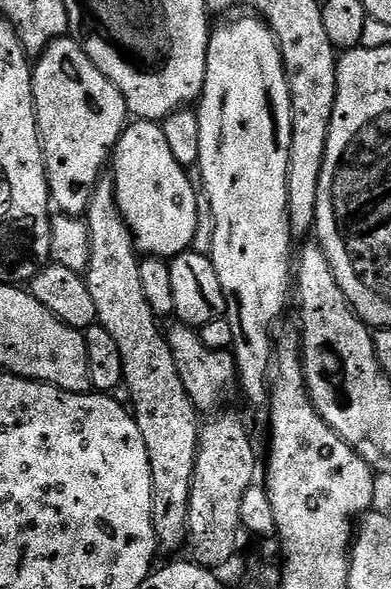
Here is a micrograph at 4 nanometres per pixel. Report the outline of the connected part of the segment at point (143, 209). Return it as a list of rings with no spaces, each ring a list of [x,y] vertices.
[[[134,121],[127,125],[114,147],[113,167],[114,196],[134,239],[135,248],[143,256],[167,261],[191,250],[197,229],[197,201],[200,195],[198,191],[194,192],[194,183],[189,175],[191,172],[173,157],[161,126],[154,121]]]

